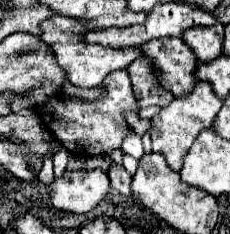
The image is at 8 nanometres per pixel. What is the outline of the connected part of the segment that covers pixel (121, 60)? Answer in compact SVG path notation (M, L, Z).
M53 16L45 20L41 28L43 28L43 34L39 38L53 48L59 66L67 72L67 80L79 88L93 88L101 84L109 72L123 70L133 60L143 58L139 48L105 48L105 46L85 42L83 38L85 38L85 32L89 32L89 28L85 28L81 20L69 20L67 16Z

